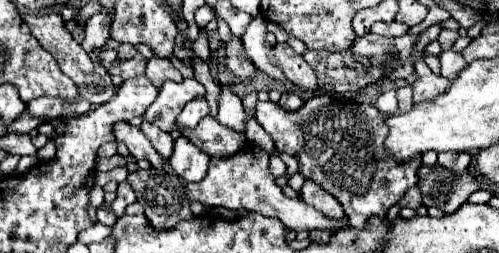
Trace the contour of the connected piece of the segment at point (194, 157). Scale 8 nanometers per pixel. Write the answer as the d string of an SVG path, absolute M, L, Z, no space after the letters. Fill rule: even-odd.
M182 136L176 140L174 152L170 158L170 166L174 168L174 172L180 178L184 178L186 182L202 180L206 176L208 162L210 162L210 156L206 156L206 152L202 152L200 148L190 144L190 140L186 140Z

